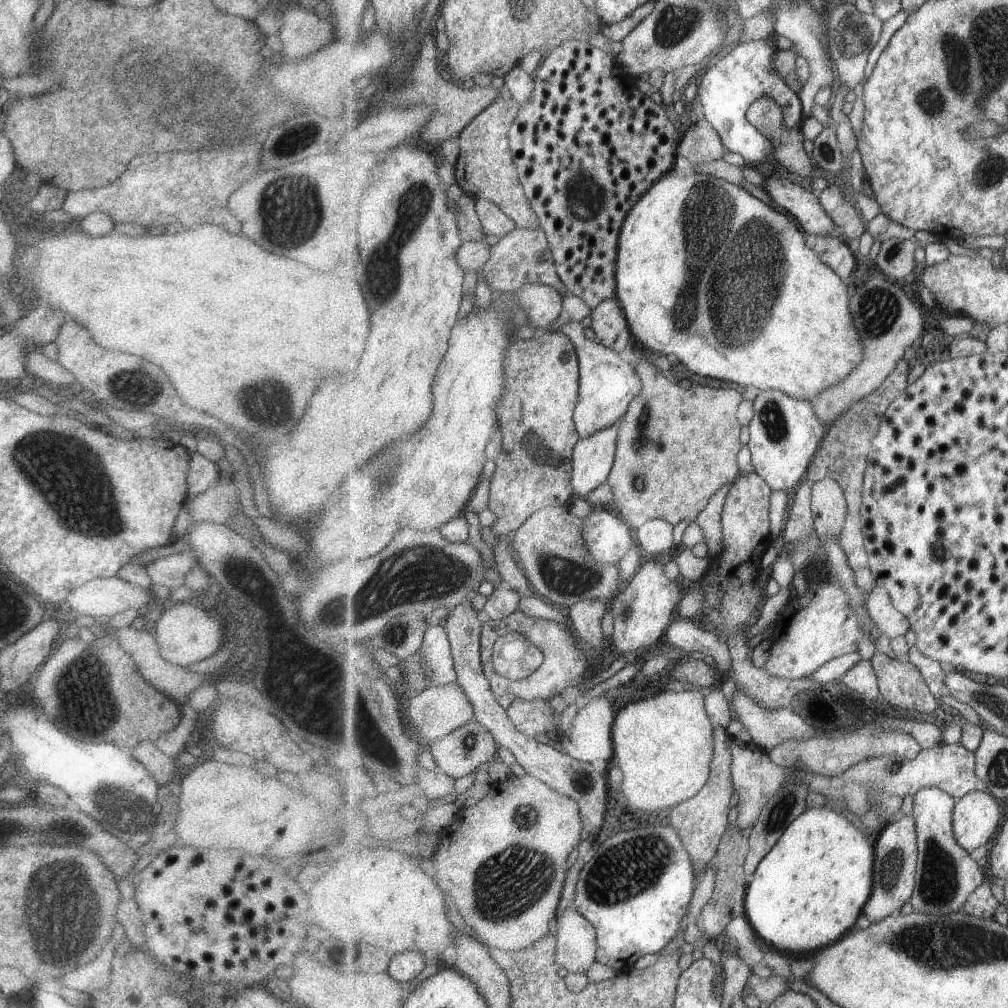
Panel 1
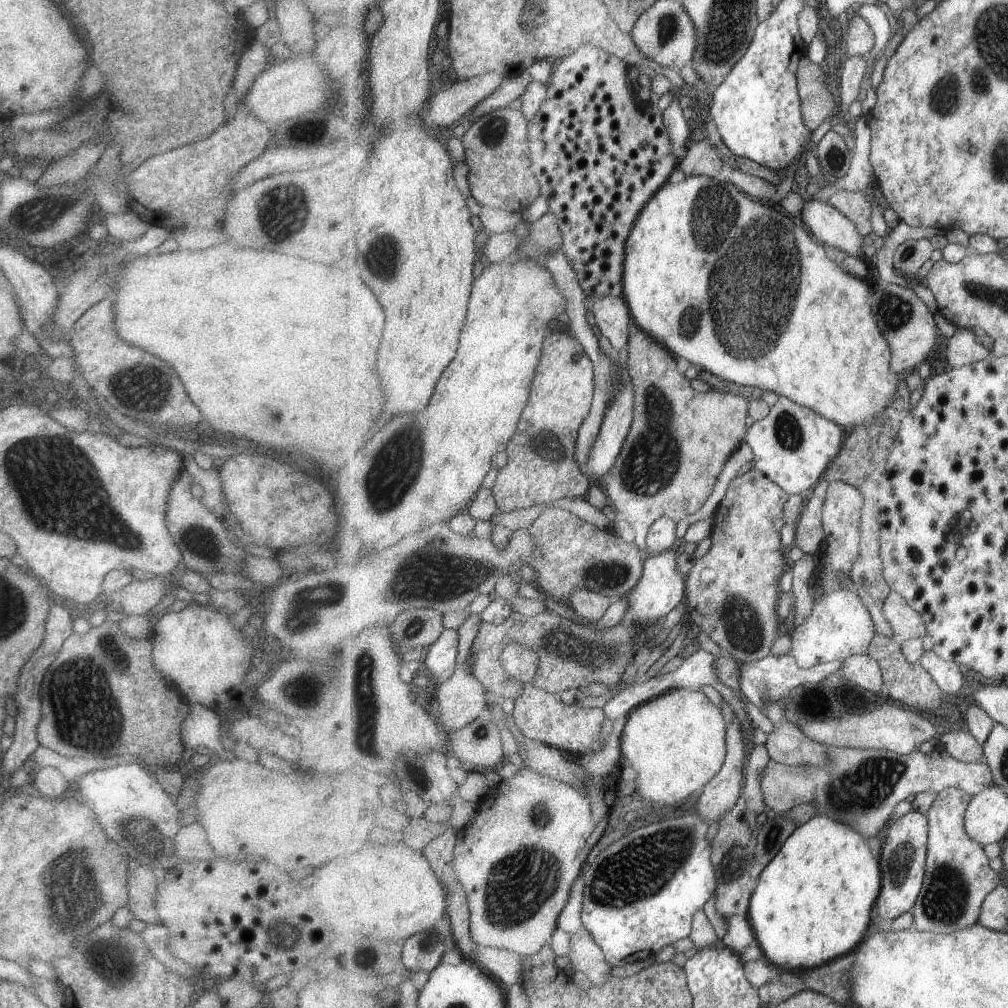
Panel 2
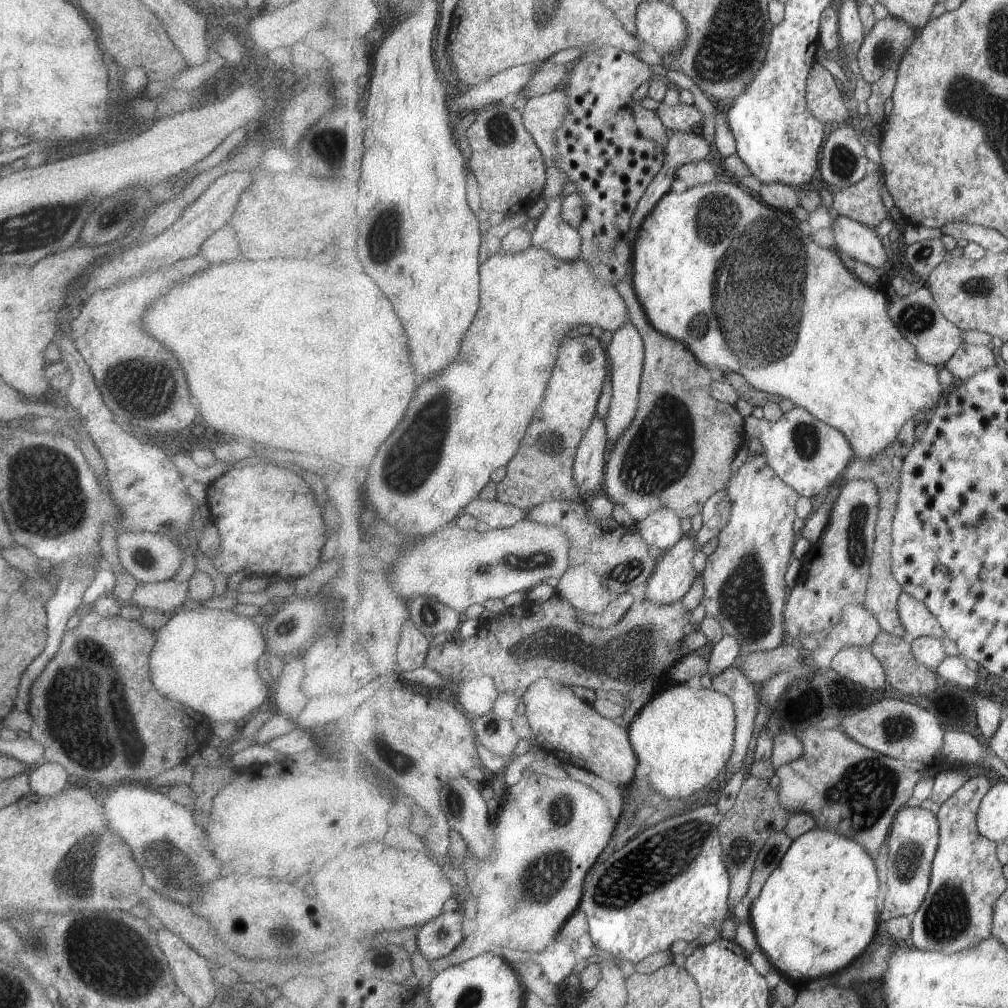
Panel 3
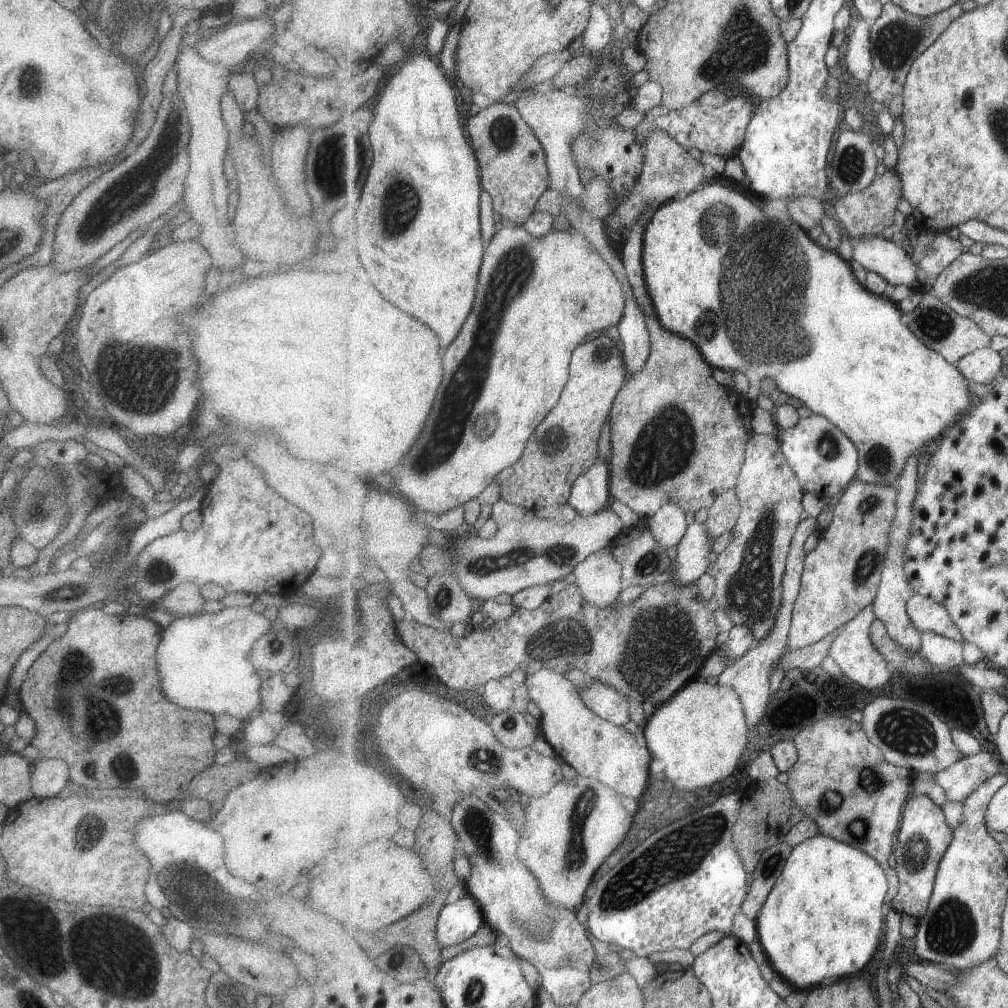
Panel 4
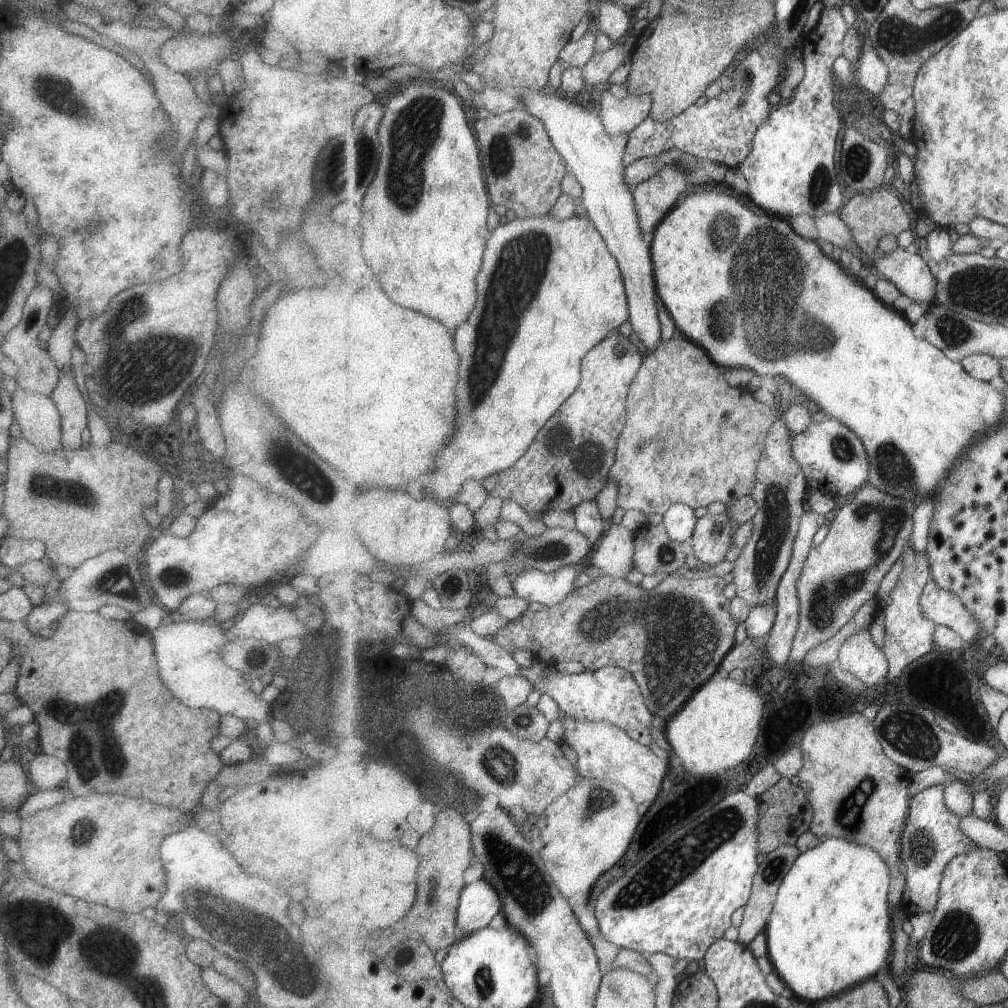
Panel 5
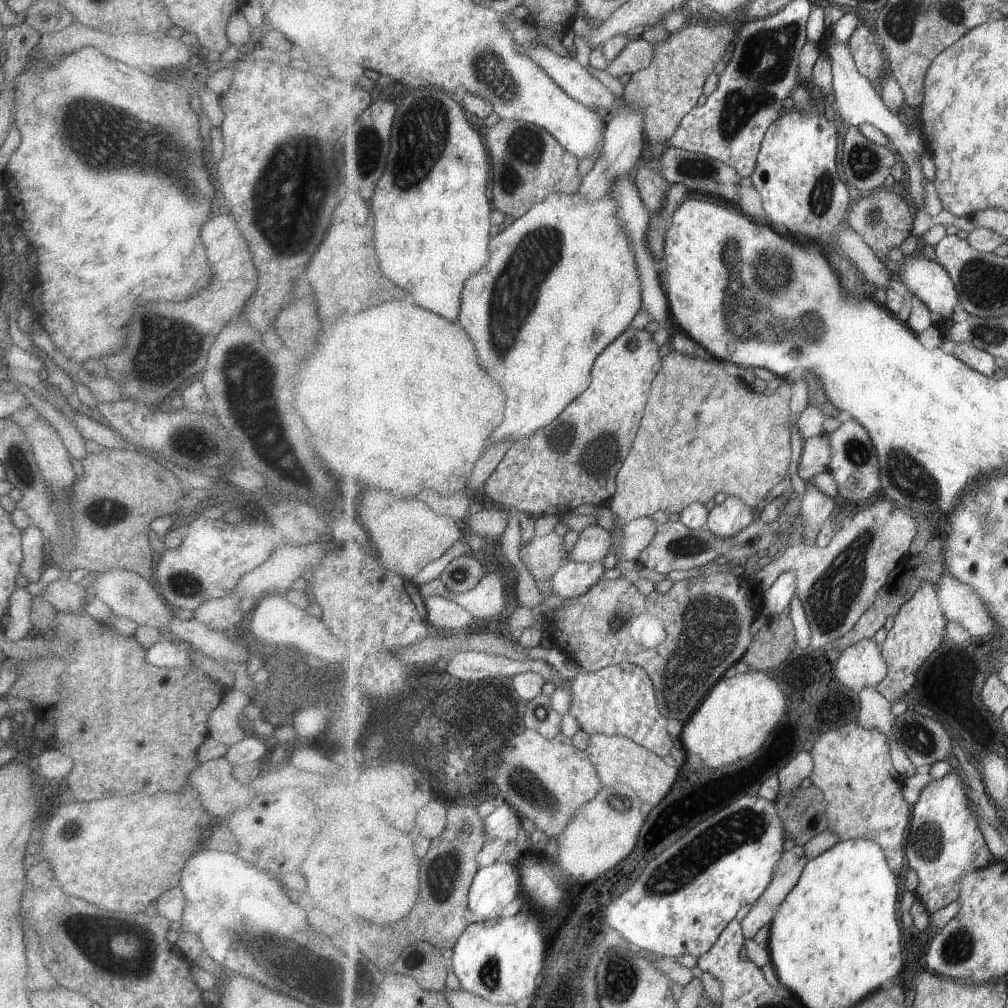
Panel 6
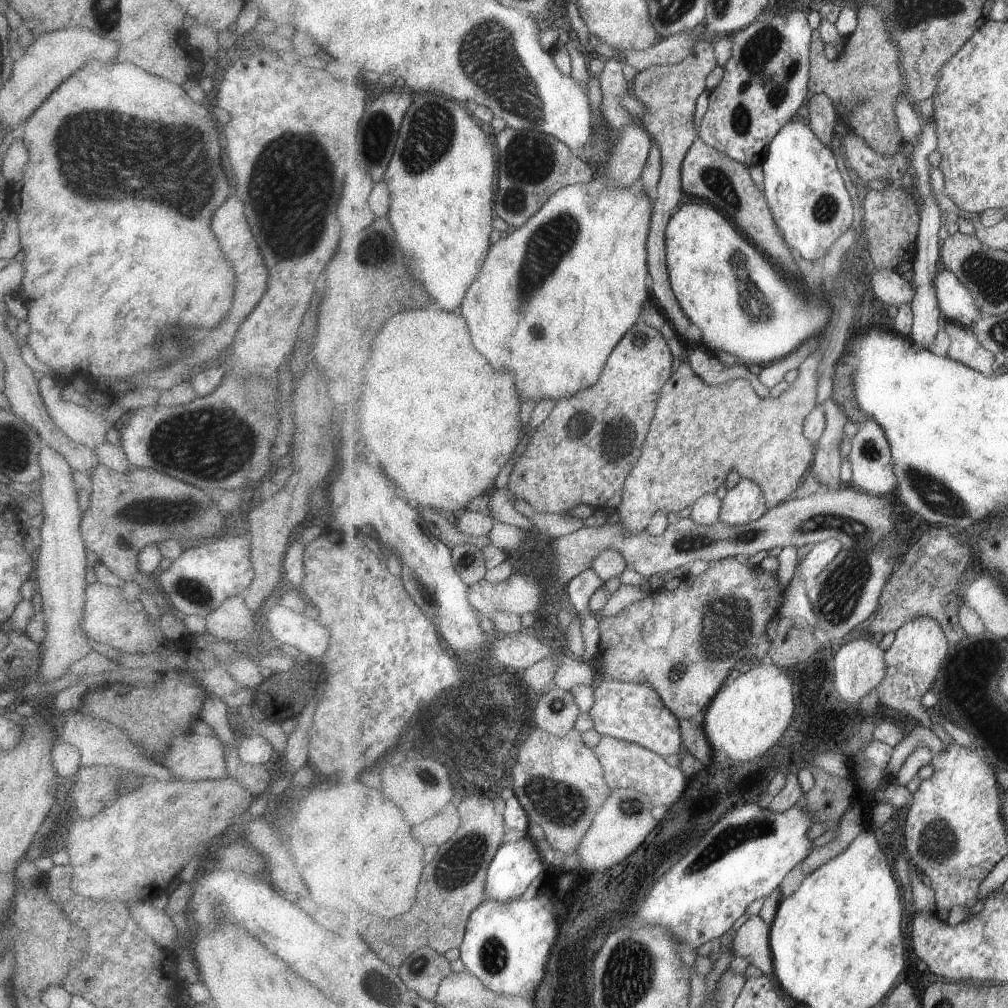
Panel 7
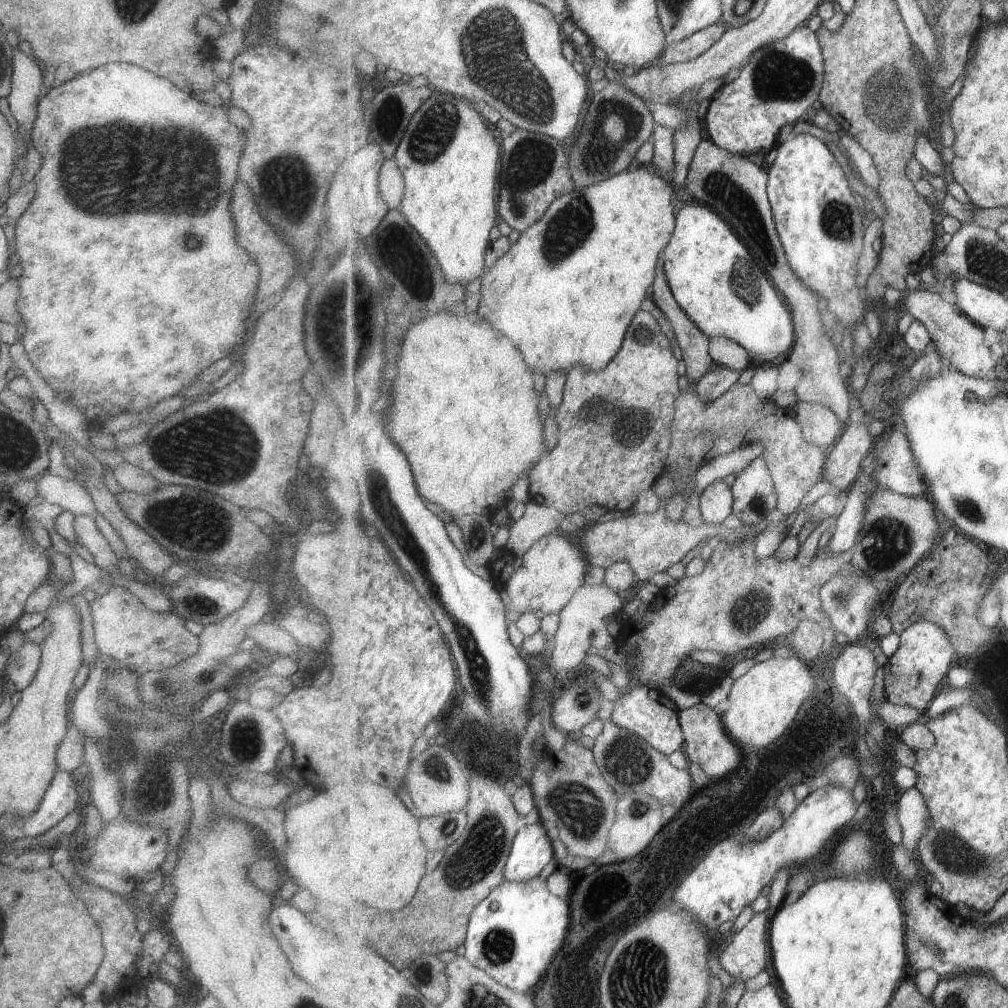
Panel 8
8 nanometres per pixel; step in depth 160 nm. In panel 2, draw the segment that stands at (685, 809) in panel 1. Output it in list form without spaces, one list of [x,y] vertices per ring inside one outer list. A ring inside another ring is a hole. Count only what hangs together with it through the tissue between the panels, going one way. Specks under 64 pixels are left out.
[[[722,702],[722,710],[726,721],[728,722],[728,733],[726,736],[726,741],[728,742],[728,753],[726,754],[726,759],[724,765],[721,767],[717,776],[713,778],[711,782],[708,782],[702,789],[701,796],[697,799],[697,804],[695,805],[695,813],[699,813],[702,819],[709,821],[710,824],[715,822],[720,826],[722,818],[725,813],[728,813],[729,809],[736,804],[737,799],[741,796],[744,790],[745,777],[743,776],[743,770],[746,769],[746,760],[749,756],[751,750],[750,737],[746,735],[743,730],[743,722],[737,718],[737,714],[733,712],[730,702]]]

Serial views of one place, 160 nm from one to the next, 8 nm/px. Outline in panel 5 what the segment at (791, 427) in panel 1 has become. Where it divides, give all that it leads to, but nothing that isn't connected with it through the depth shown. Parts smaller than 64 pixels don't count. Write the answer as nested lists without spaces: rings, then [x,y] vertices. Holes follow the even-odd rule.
[[[833,417],[829,420],[826,419],[823,422],[819,422],[819,424],[812,423],[805,432],[794,435],[793,452],[801,468],[803,468],[808,482],[813,482],[813,480],[815,480],[818,483],[819,490],[824,494],[847,496],[851,494],[851,492],[856,493],[857,490],[860,490],[868,483],[870,472],[869,456],[865,444],[851,428],[848,428],[844,423],[839,422],[839,420]]]

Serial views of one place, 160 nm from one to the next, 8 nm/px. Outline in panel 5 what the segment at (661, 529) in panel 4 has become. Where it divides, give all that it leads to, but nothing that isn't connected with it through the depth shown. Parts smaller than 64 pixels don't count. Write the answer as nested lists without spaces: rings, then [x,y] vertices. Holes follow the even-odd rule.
[[[677,503],[663,515],[662,522],[673,540],[685,542],[694,535],[699,519],[692,506]]]

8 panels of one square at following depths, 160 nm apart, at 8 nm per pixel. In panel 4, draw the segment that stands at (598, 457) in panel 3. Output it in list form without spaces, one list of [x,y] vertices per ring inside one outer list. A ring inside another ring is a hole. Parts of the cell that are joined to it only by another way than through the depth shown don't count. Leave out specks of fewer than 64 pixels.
[[[597,461],[576,480],[569,503],[579,515],[588,517],[609,507],[611,502],[610,468]]]

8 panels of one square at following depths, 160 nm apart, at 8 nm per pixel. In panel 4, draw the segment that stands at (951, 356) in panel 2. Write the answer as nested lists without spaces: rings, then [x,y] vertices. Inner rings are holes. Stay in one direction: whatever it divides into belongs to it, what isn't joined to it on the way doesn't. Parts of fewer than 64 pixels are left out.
[[[989,347],[977,349],[971,354],[965,355],[957,368],[971,381],[979,384],[991,384],[993,380],[1001,377],[1000,371],[1003,368],[1003,356],[999,351]]]

